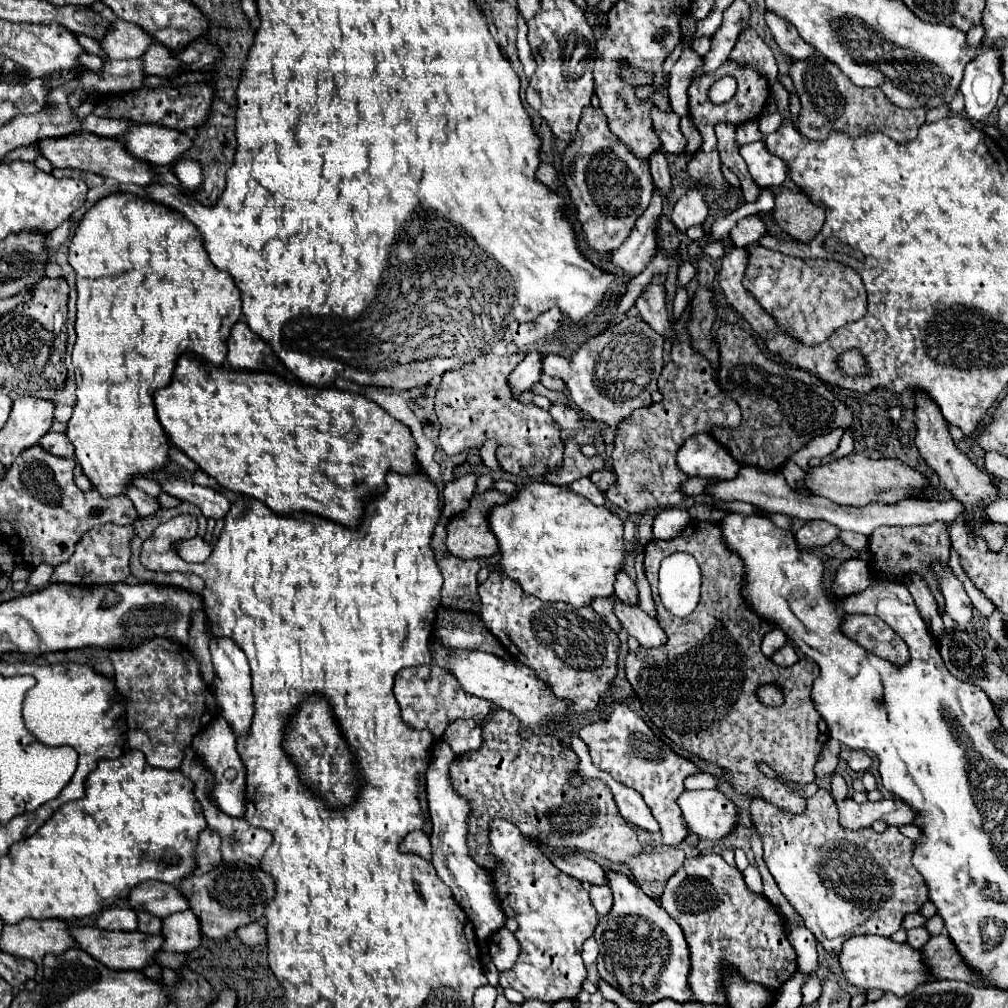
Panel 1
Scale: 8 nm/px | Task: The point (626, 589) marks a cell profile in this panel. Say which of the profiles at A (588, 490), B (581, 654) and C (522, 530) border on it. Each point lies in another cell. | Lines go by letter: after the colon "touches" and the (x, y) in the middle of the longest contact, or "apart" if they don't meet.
A: apart
B: apart
C: touches (614, 582)

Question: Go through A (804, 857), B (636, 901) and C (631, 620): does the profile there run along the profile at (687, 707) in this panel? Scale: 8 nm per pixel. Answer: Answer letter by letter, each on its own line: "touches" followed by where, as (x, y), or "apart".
A: touches (780, 806)
B: apart
C: touches (663, 644)

